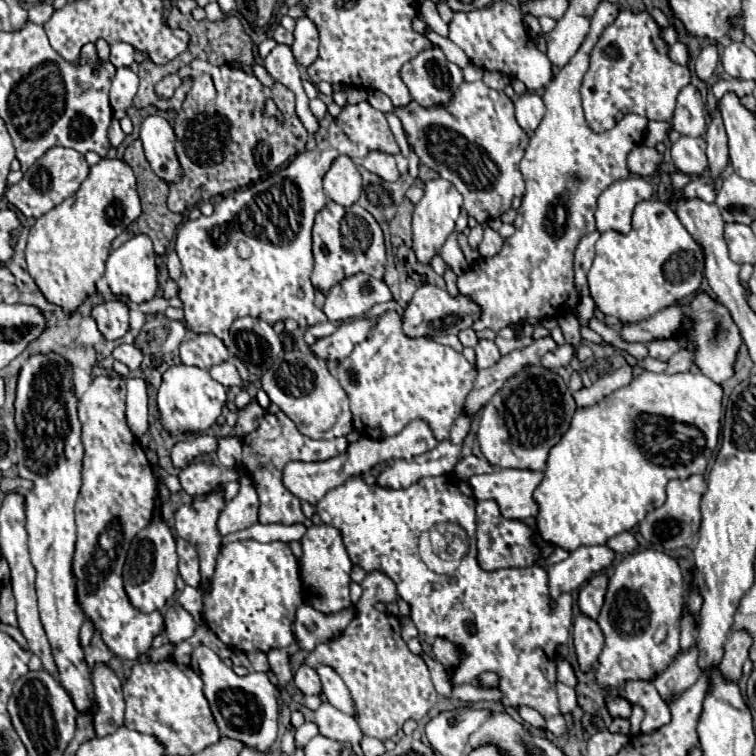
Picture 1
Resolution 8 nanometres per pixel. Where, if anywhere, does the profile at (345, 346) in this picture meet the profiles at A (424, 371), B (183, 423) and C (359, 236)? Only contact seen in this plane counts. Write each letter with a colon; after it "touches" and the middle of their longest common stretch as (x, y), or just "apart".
A: touches (357, 344)
B: apart
C: apart

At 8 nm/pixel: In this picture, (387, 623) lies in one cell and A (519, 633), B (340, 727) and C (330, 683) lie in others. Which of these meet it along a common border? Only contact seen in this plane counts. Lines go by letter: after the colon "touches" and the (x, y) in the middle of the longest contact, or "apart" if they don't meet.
A: touches (386, 576)
B: touches (359, 726)
C: touches (344, 684)

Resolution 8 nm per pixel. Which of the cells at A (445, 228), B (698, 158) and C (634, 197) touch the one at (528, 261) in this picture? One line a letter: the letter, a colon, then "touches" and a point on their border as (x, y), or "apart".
A: apart
B: apart
C: touches (600, 195)

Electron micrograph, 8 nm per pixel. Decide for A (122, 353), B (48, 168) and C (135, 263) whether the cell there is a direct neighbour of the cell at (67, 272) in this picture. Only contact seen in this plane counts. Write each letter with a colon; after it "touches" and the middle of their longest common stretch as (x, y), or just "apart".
A: apart
B: touches (68, 197)
C: touches (105, 262)

